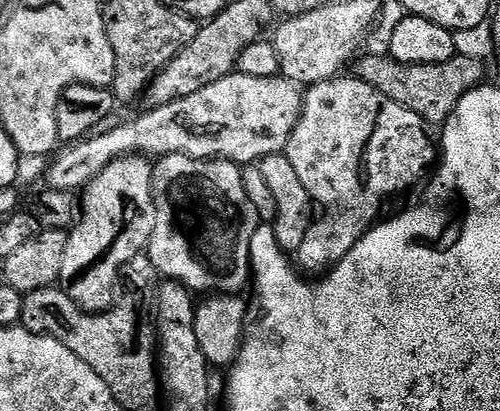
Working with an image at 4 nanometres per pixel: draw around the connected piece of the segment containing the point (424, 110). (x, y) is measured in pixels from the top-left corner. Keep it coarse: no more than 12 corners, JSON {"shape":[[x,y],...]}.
{"shape":[[366,53],[357,78],[445,124],[483,82],[462,53],[440,65]]}

